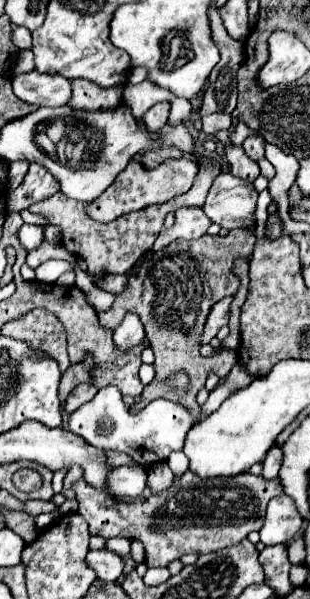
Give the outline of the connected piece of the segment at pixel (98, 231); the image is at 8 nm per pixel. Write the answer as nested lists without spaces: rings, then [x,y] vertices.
[[[202,157],[200,163],[198,163],[198,173],[194,177],[194,185],[184,195],[180,195],[176,199],[170,199],[166,203],[160,203],[160,205],[144,207],[140,211],[122,215],[122,217],[114,219],[112,223],[94,221],[86,213],[90,203],[82,203],[82,201],[70,199],[70,197],[66,197],[60,191],[56,195],[40,201],[40,203],[34,203],[32,207],[28,207],[28,211],[48,219],[50,225],[58,225],[60,227],[60,245],[66,247],[66,251],[72,253],[74,257],[82,257],[86,261],[86,271],[90,275],[98,275],[102,271],[108,271],[108,273],[128,273],[134,267],[134,263],[146,251],[152,249],[152,243],[156,241],[156,237],[158,237],[158,233],[162,229],[162,221],[164,221],[164,217],[168,213],[172,213],[172,211],[176,211],[180,207],[188,207],[188,205],[198,205],[198,207],[204,205],[204,199],[206,199],[206,195],[208,195],[208,191],[212,187],[212,181],[216,179],[216,175],[220,175],[220,171],[222,171],[220,161]]]

